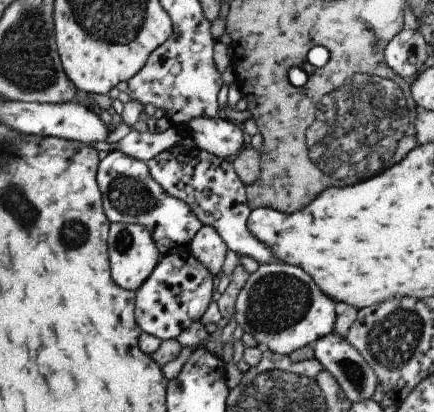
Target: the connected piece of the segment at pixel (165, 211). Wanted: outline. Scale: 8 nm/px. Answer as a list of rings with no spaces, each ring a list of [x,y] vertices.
[[[120,150],[110,151],[99,162],[96,177],[105,215],[110,222],[132,223],[146,228],[154,239],[161,257],[189,252],[190,241],[203,227],[187,202],[167,193],[150,174],[144,161]]]

